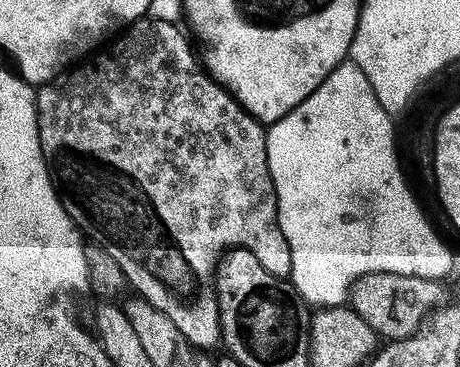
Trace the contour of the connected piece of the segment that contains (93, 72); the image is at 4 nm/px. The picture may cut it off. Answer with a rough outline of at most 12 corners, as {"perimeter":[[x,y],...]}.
{"perimeter":[[178,23],[36,91],[70,220],[191,347],[286,277],[267,128]]}

